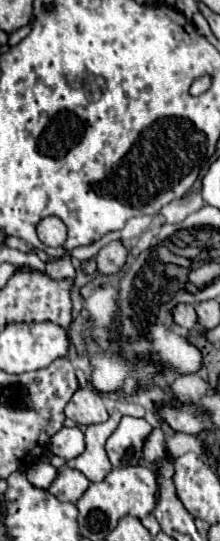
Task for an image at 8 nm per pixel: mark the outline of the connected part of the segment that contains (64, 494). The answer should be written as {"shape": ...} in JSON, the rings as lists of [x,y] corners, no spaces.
{"shape":[[[60,468],[56,480],[52,482],[52,486],[48,488],[50,494],[54,494],[60,502],[72,502],[76,504],[82,494],[88,490],[90,480],[78,472],[78,470],[70,470],[70,468]]]}

